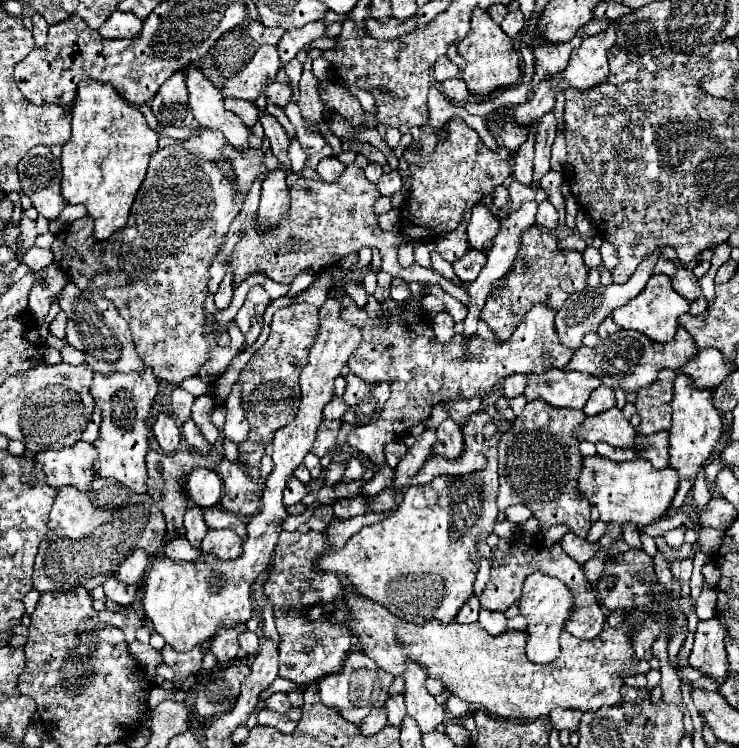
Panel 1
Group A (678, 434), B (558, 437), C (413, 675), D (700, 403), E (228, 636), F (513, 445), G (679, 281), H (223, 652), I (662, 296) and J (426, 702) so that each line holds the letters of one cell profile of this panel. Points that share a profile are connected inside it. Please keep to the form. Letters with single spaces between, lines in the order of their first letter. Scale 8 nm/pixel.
A D
B F
C J
E H
G
I

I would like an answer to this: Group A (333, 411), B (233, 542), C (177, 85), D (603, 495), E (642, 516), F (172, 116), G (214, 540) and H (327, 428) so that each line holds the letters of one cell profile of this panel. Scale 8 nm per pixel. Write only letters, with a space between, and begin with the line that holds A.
A
B G
C F
D E
H

